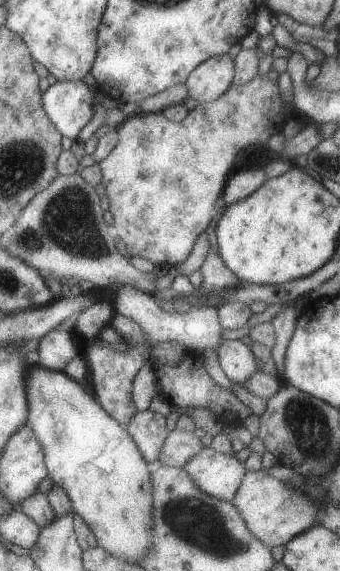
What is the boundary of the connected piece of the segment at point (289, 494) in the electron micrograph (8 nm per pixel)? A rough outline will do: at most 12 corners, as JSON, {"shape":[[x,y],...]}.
{"shape":[[261,470],[230,502],[269,547],[316,525],[315,501]]}

